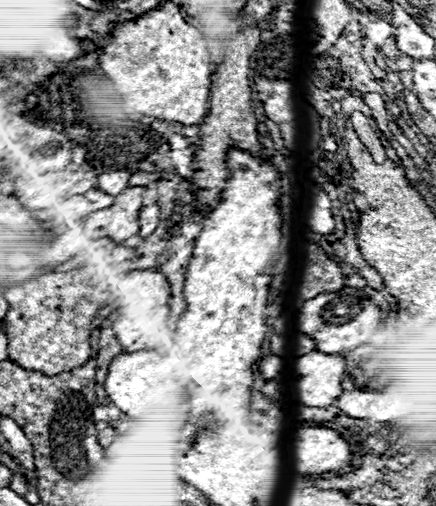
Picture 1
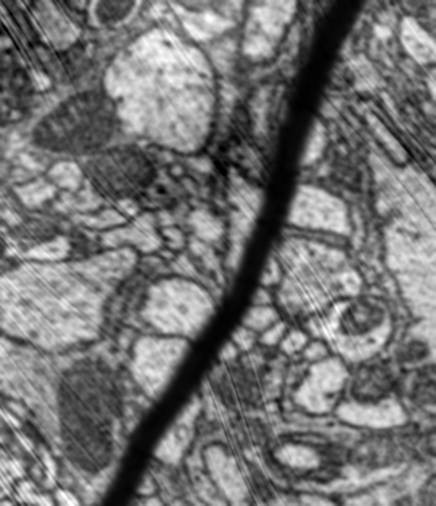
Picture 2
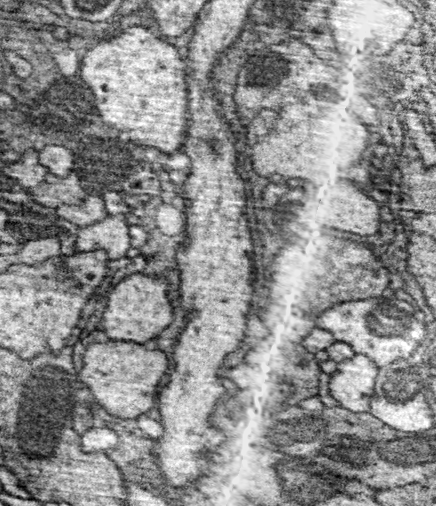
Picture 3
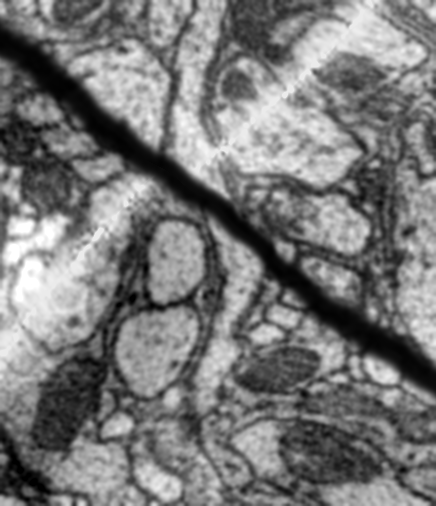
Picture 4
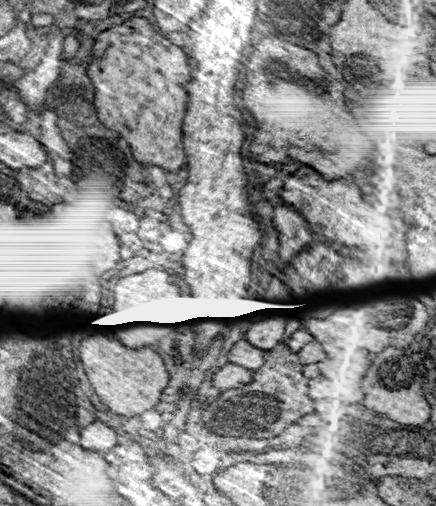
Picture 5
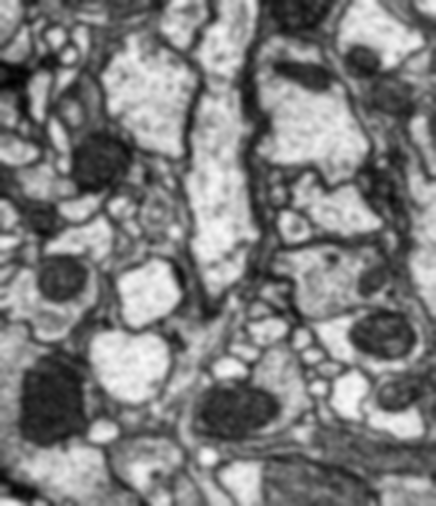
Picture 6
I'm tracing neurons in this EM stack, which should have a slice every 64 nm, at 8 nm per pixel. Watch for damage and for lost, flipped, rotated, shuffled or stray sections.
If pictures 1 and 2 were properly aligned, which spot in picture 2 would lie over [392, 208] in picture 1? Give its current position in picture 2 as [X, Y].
[416, 211]

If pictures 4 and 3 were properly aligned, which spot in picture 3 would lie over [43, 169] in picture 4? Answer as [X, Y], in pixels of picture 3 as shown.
[29, 214]

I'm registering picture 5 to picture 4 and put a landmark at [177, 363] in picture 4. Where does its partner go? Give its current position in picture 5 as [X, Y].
[148, 396]

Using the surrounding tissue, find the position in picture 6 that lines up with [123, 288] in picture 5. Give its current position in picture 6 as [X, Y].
[125, 279]

